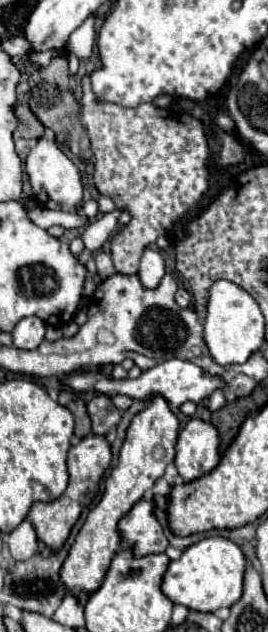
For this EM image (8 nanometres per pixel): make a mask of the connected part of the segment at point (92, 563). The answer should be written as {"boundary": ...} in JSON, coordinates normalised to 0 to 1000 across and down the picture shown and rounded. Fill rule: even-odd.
{"boundary":[[[571,627],[541,639],[541,646],[519,655],[504,655],[504,661],[489,665],[489,671],[474,677],[474,693],[451,706],[444,734],[399,753],[392,775],[384,775],[369,797],[325,813],[325,823],[317,823],[310,835],[295,839],[295,845],[287,845],[287,851],[280,851],[265,870],[257,870],[257,880],[235,889],[228,921],[243,924],[250,937],[287,930],[295,946],[317,949],[332,943],[332,937],[347,937],[377,927],[377,918],[384,918],[422,880],[451,867],[451,848],[437,842],[437,826],[451,823],[451,816],[466,816],[496,804],[496,797],[511,797],[526,791],[541,775],[571,772],[578,759],[608,753],[623,734],[653,722],[660,684],[668,684],[668,665],[660,665],[631,636],[608,627]],[[578,706],[623,709],[616,728],[571,725]]]}

